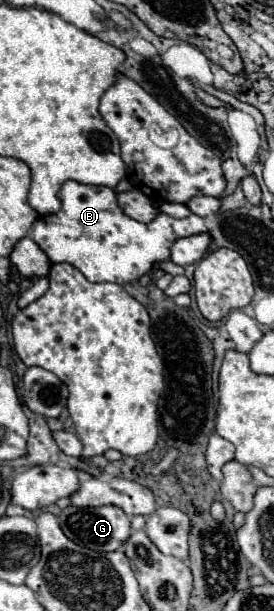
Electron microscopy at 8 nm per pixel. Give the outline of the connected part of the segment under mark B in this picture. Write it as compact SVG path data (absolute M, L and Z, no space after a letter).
M65 181L59 195L61 211L41 215L33 223L33 241L47 253L51 263L71 263L89 281L111 281L123 285L141 279L155 267L155 263L169 261L171 245L177 239L207 231L203 217L199 215L175 219L159 213L159 217L149 224L129 219L129 215L117 207L117 193L111 187Z

